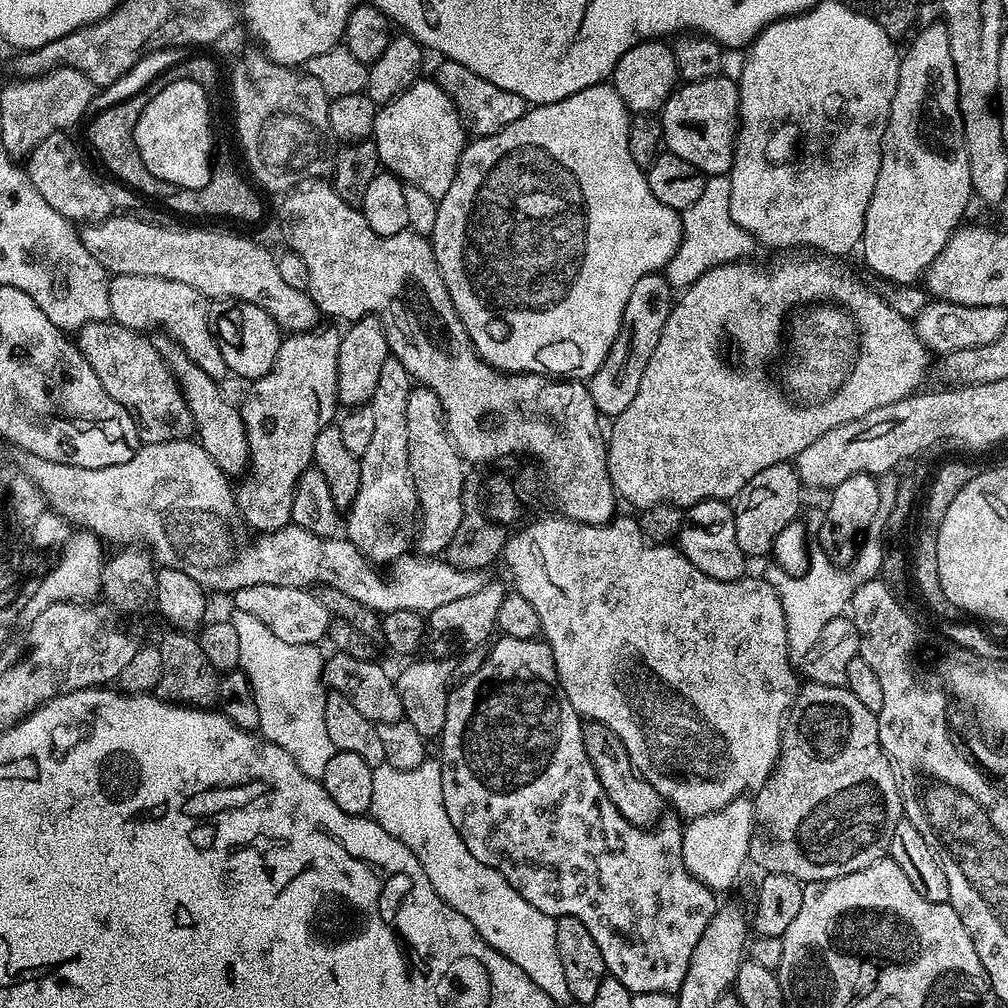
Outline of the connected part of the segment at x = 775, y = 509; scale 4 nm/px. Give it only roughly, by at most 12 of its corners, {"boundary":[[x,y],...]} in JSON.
{"boundary":[[758,470],[734,500],[745,557],[767,557],[800,516],[800,475]]}

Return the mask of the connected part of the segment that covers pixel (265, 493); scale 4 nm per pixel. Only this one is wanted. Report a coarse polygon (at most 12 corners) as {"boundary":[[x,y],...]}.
{"boundary":[[285,335],[239,410],[249,517],[291,521],[337,415],[341,335]]}

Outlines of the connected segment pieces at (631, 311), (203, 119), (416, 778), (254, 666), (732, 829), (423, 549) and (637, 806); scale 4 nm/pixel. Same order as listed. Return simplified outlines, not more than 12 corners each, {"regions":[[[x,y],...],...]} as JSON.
{"regions":[[[638,278],[618,334],[587,381],[601,417],[634,402],[674,289]],[[162,86],[138,118],[136,149],[173,189],[210,178],[209,89]],[[436,758],[403,770],[382,830],[557,1006],[573,1003],[556,917],[454,830]],[[233,611],[258,732],[311,780],[335,754],[325,653]],[[753,801],[683,825],[688,872],[721,894],[749,863]],[[432,391],[406,402],[414,548],[436,558],[461,531],[464,468]],[[606,726],[582,727],[590,766],[635,828],[651,829],[666,801]]]}

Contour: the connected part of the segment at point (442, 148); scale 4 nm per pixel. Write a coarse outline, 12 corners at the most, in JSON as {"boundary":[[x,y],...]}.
{"boundary":[[427,78],[377,111],[380,163],[437,202],[466,133]]}

